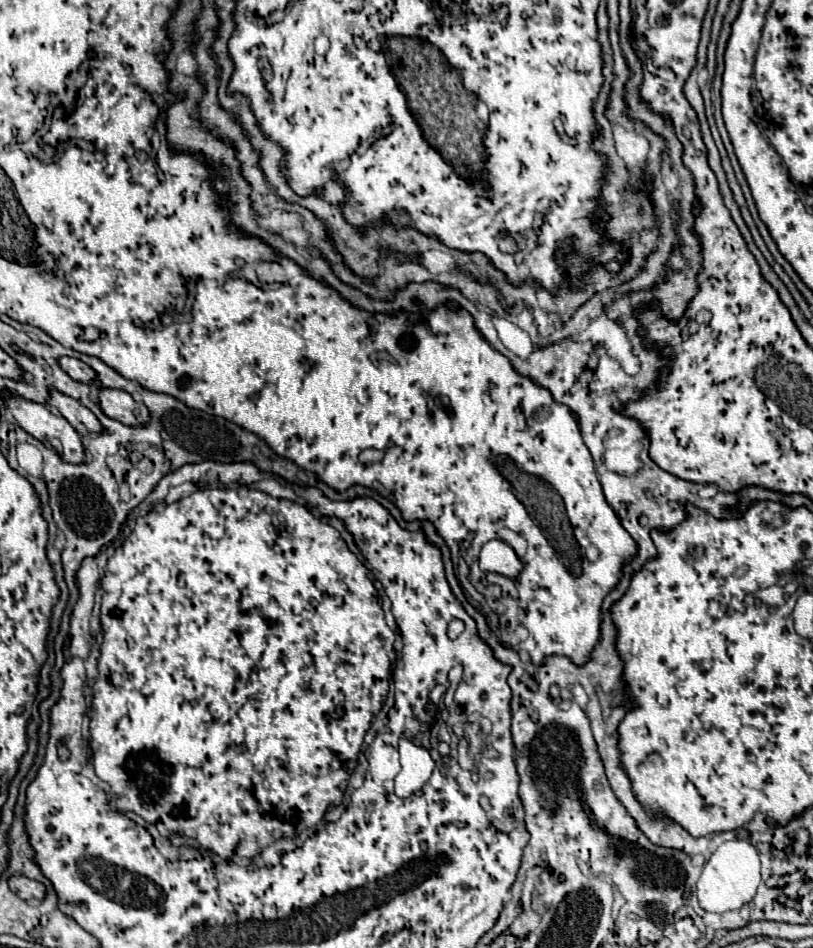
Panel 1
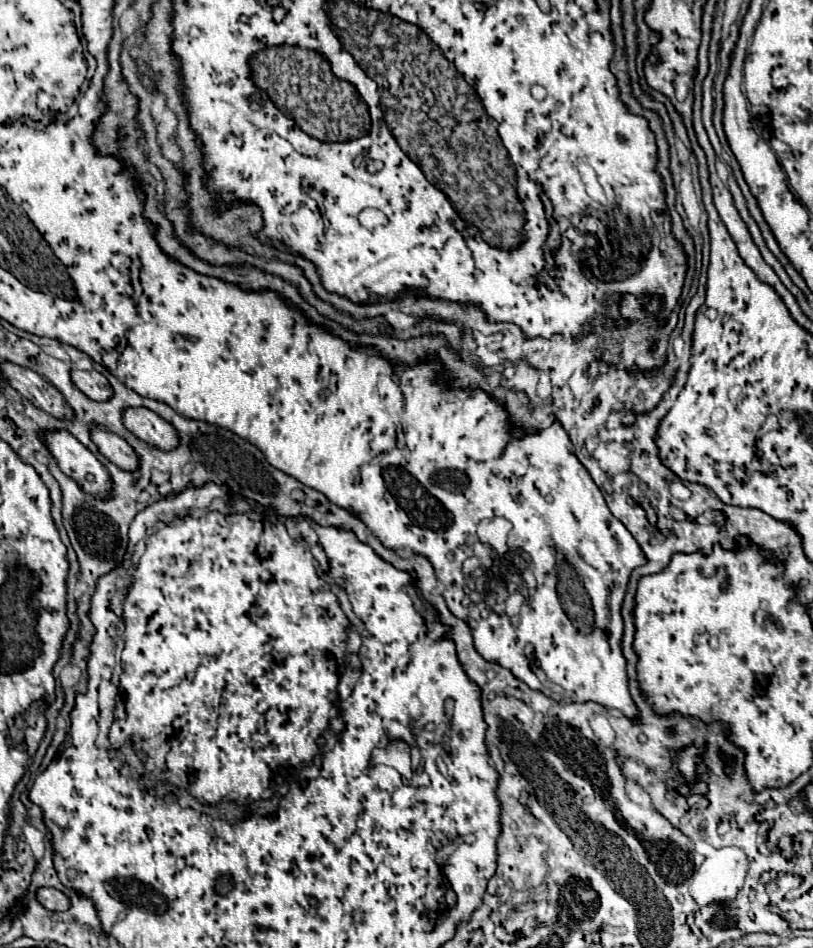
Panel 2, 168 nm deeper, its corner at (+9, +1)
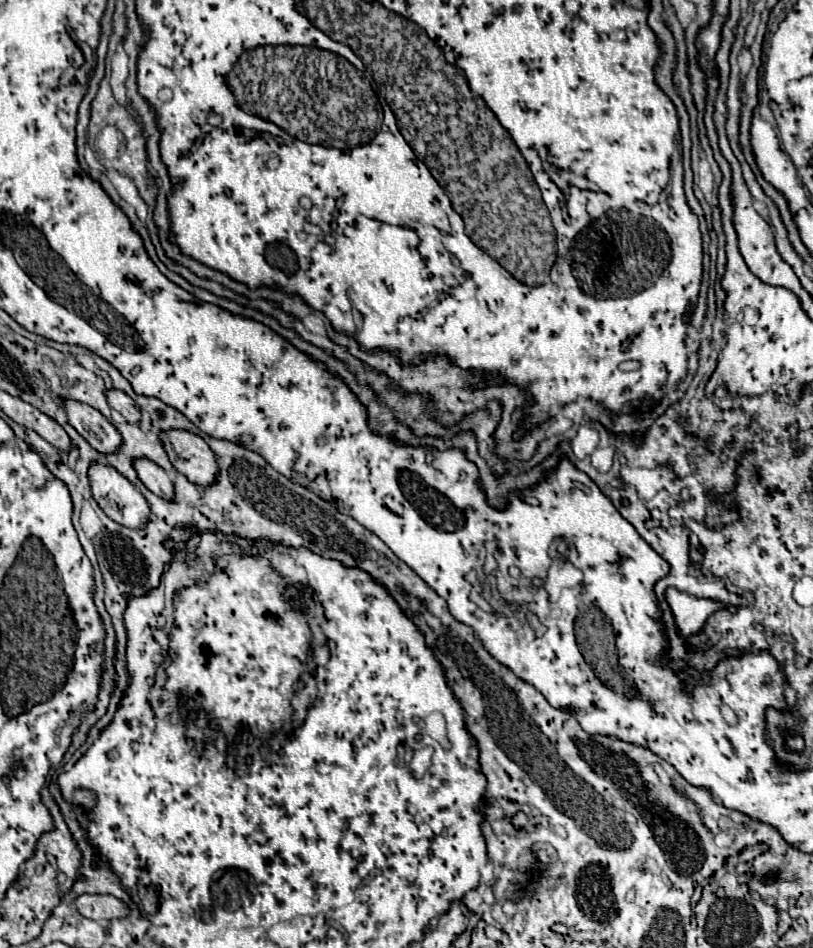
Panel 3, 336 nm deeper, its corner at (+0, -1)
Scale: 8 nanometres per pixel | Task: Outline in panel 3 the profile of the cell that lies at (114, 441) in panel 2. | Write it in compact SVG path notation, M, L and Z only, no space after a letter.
M138 459L134 463L134 467L136 467L138 477L142 479L142 483L152 493L156 493L158 497L162 497L166 501L172 501L174 499L174 483L170 481L170 475L166 471L162 471L158 465L154 465L148 459Z

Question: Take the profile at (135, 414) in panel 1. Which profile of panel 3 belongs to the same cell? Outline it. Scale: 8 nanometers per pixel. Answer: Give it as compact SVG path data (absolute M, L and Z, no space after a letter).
M170 429L162 435L164 449L176 471L186 475L186 479L198 487L212 487L218 479L218 463L212 449L188 431Z

